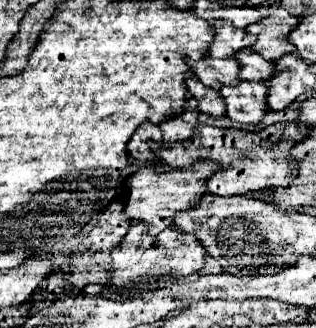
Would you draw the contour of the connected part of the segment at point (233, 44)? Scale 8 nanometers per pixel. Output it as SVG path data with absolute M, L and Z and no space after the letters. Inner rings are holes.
M214 20L212 28L214 28L214 40L206 52L208 58L230 58L232 54L236 54L236 50L254 44L254 36L246 34L246 30L234 28L230 22Z

